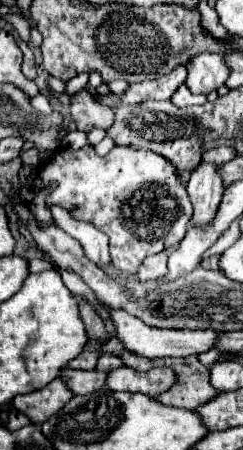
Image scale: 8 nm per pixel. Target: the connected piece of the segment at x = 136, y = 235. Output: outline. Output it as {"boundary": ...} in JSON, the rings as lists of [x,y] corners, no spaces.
{"boundary":[[[84,146],[76,152],[58,148],[40,170],[40,176],[48,176],[48,180],[58,184],[46,202],[66,210],[76,206],[72,212],[74,218],[92,222],[110,238],[112,266],[128,274],[136,274],[146,256],[176,246],[190,224],[192,206],[180,172],[170,160],[150,150],[114,146],[108,154],[100,156],[92,146]]]}

